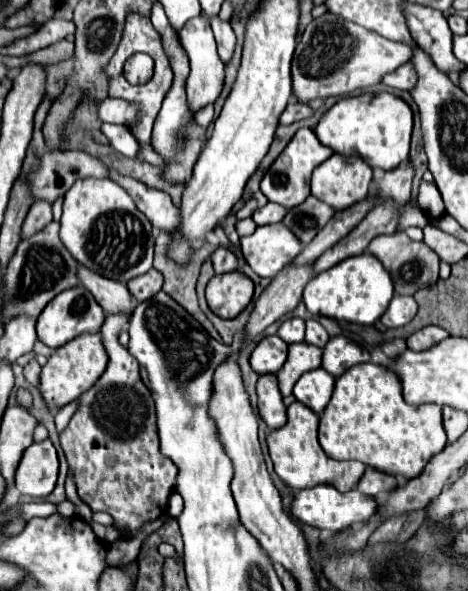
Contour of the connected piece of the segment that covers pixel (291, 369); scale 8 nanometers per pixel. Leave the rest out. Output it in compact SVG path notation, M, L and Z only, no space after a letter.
M292 343L288 349L288 361L284 363L284 367L278 373L280 393L284 397L292 395L292 387L296 385L296 381L306 371L320 367L320 357L322 357L322 349L312 347L308 343Z

